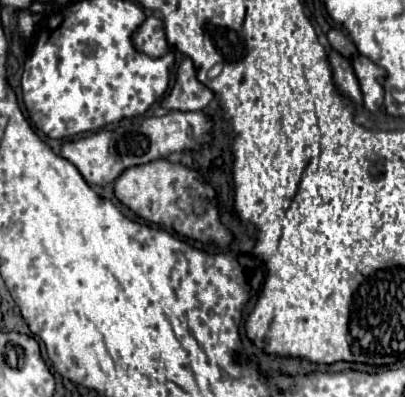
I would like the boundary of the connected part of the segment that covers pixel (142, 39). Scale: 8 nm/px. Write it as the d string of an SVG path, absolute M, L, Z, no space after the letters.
M147 17L131 35L133 47L149 57L161 57L167 53L169 43L165 37L165 29L163 29L163 21L157 17Z

